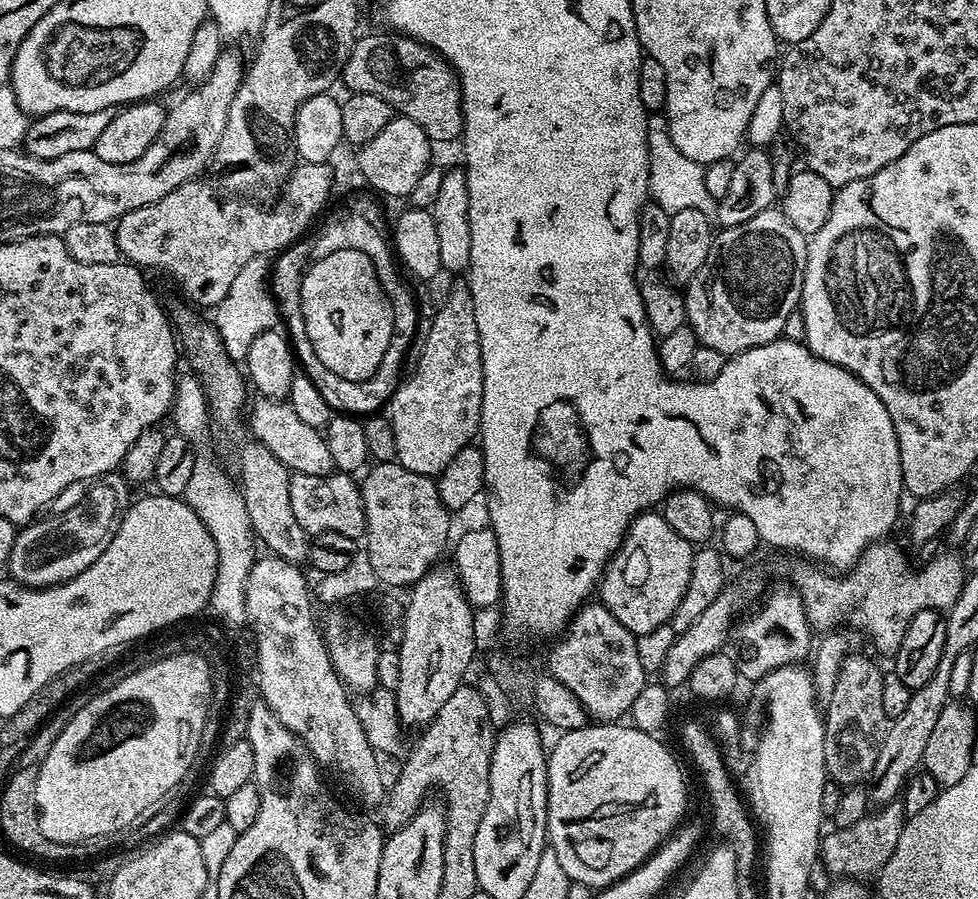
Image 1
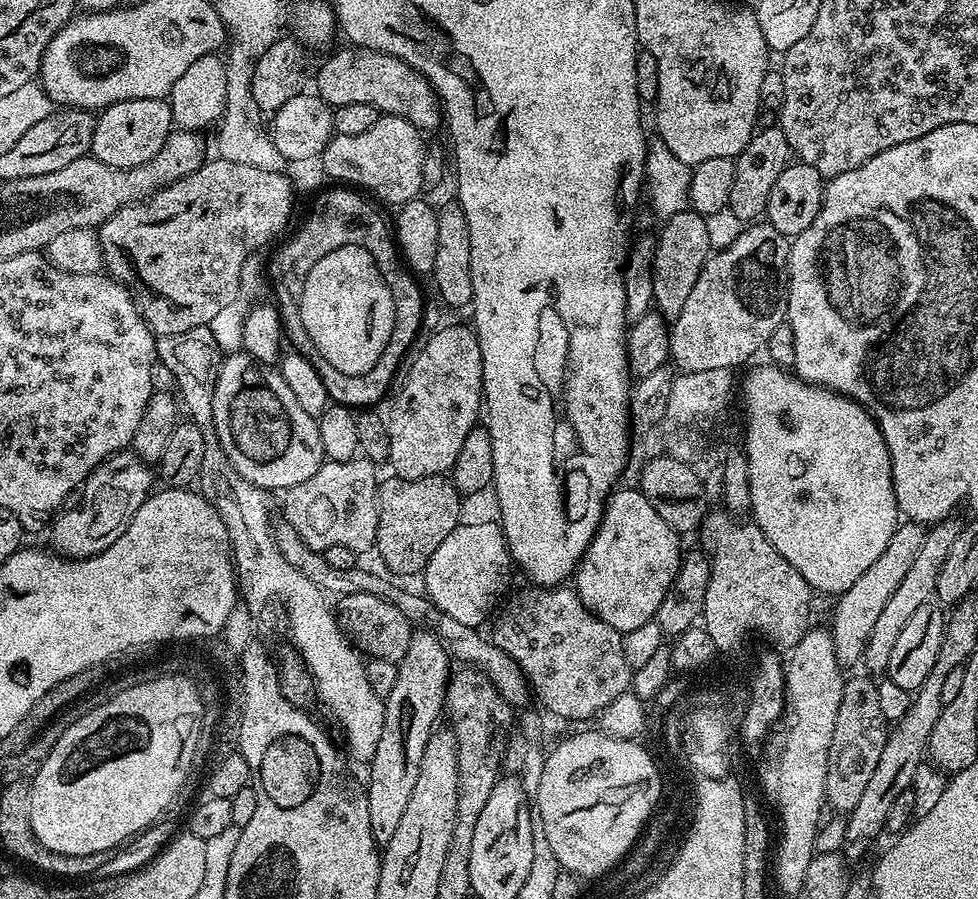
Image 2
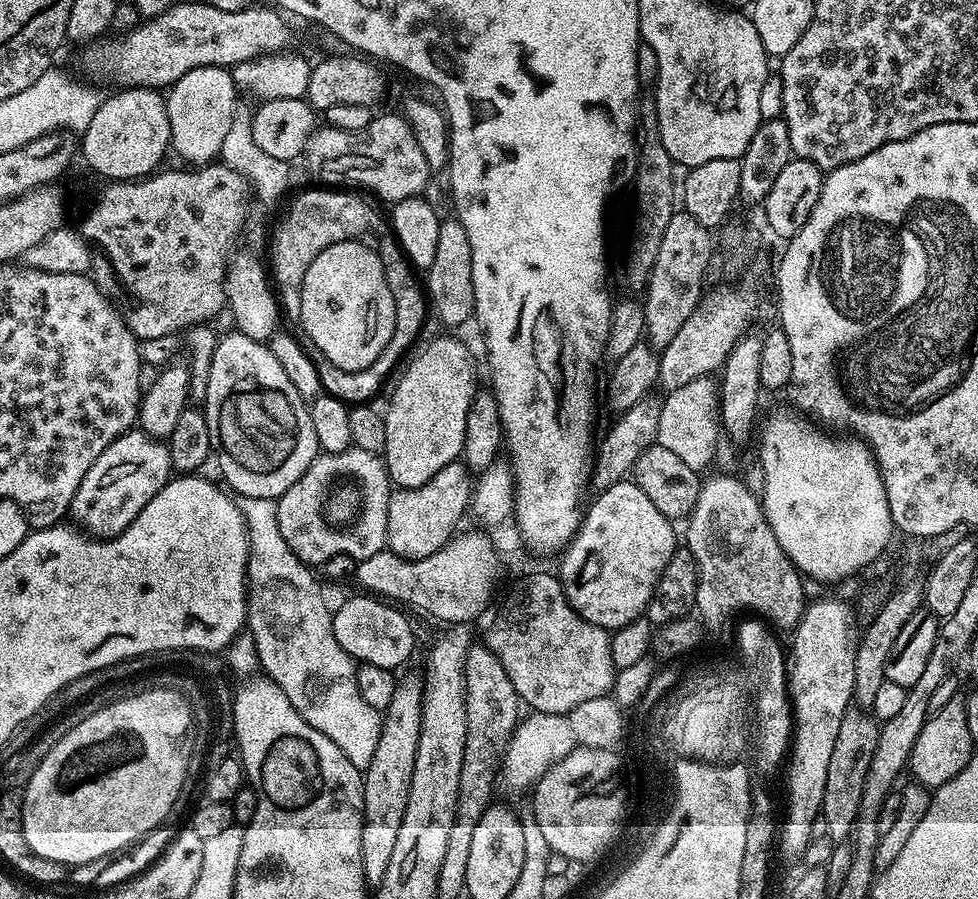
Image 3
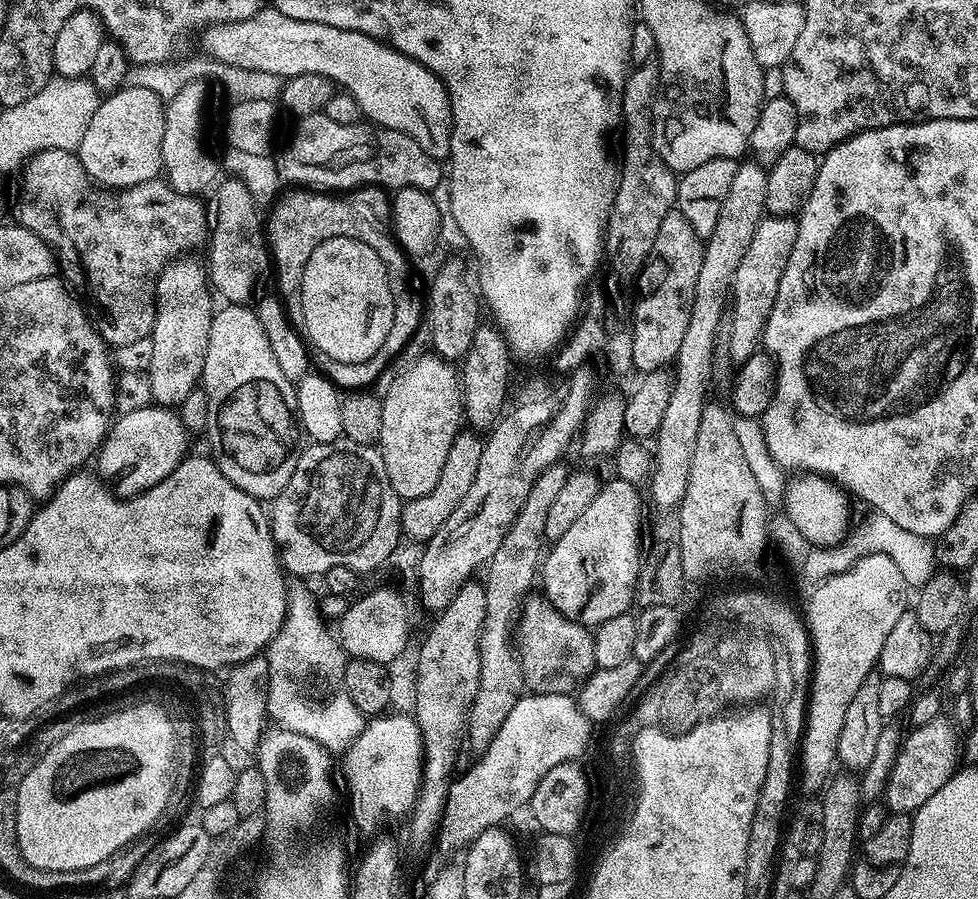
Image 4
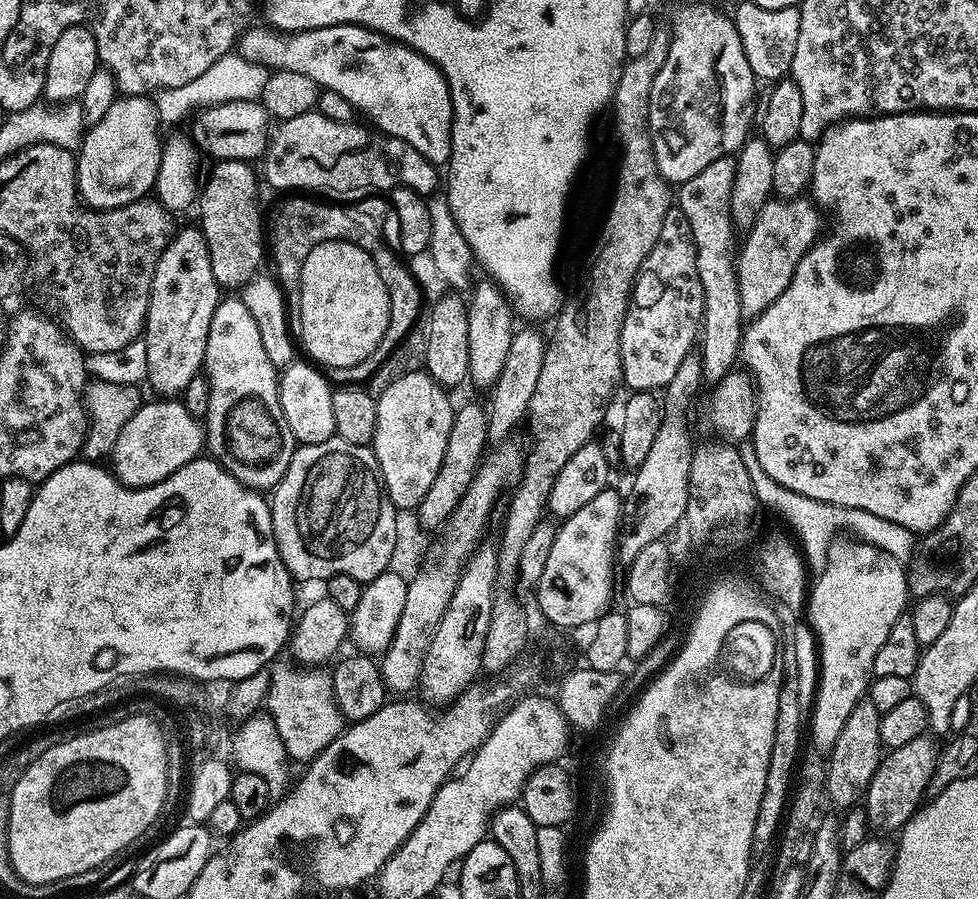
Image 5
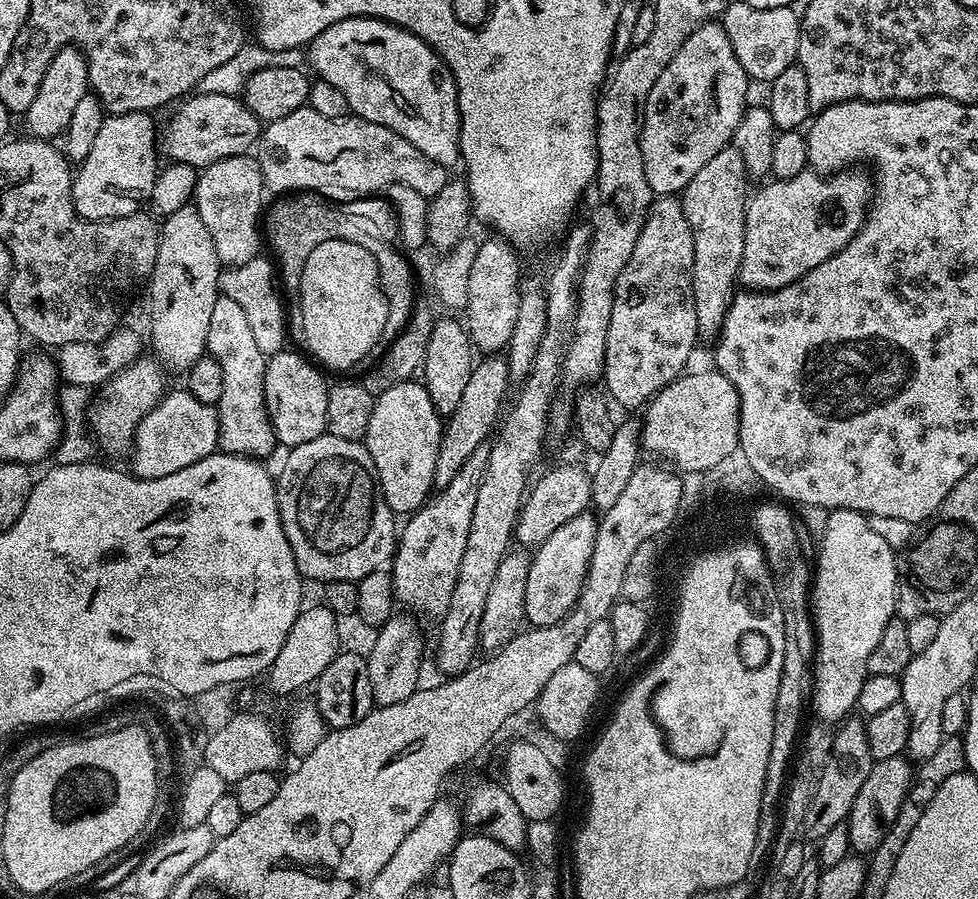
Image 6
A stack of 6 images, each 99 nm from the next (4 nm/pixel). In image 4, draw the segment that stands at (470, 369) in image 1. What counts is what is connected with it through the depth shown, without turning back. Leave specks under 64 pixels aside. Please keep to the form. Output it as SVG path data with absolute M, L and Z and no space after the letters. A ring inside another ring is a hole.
M427 354L418 358L408 370L394 378L383 402L382 434L378 447L380 457L384 459L386 474L390 478L390 486L394 486L401 501L407 502L414 498L422 498L422 494L430 494L430 490L438 486L442 478L442 462L446 462L446 454L450 454L450 446L454 438L462 431L464 405L461 373L455 363L435 354Z

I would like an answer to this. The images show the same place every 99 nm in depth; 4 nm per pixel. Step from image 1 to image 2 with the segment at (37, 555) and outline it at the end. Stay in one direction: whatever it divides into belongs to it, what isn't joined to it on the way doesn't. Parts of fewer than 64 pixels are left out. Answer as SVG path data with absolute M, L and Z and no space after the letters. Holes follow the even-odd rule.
M131 450L118 452L109 460L104 460L82 485L84 501L77 508L69 507L61 511L51 521L51 547L65 558L103 554L111 544L118 542L120 535L128 529L129 520L134 514L138 514L138 510L148 501L154 488L152 480L154 484L153 469Z

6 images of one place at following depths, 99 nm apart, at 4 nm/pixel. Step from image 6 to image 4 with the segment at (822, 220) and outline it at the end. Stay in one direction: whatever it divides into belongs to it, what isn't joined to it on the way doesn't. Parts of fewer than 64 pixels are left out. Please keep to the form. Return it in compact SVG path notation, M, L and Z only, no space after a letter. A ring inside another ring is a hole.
M769 215L760 221L758 230L754 230L754 238L750 238L750 246L746 246L742 262L738 262L738 270L732 279L730 293L730 303L734 308L734 323L729 352L733 365L744 364L761 347L764 327L770 318L770 310L774 310L778 286L782 282L790 250L794 250L796 245L799 229L800 225L793 217Z

